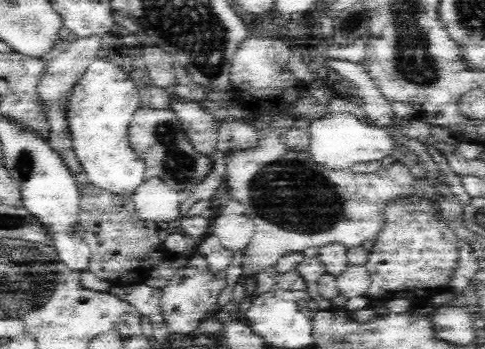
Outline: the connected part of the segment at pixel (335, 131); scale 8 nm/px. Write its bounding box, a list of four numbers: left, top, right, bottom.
[309,111,393,171]

